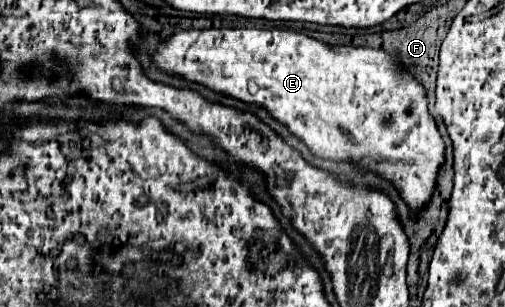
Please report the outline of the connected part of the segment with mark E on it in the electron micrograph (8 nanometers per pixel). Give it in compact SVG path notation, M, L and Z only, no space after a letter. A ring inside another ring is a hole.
M278 28L190 29L158 45L154 61L168 73L182 75L188 81L202 83L234 99L266 107L272 117L288 125L316 157L362 159L364 165L390 179L412 209L420 209L434 191L438 167L444 161L444 141L428 111L422 85L408 77L382 48L328 45L302 32Z

